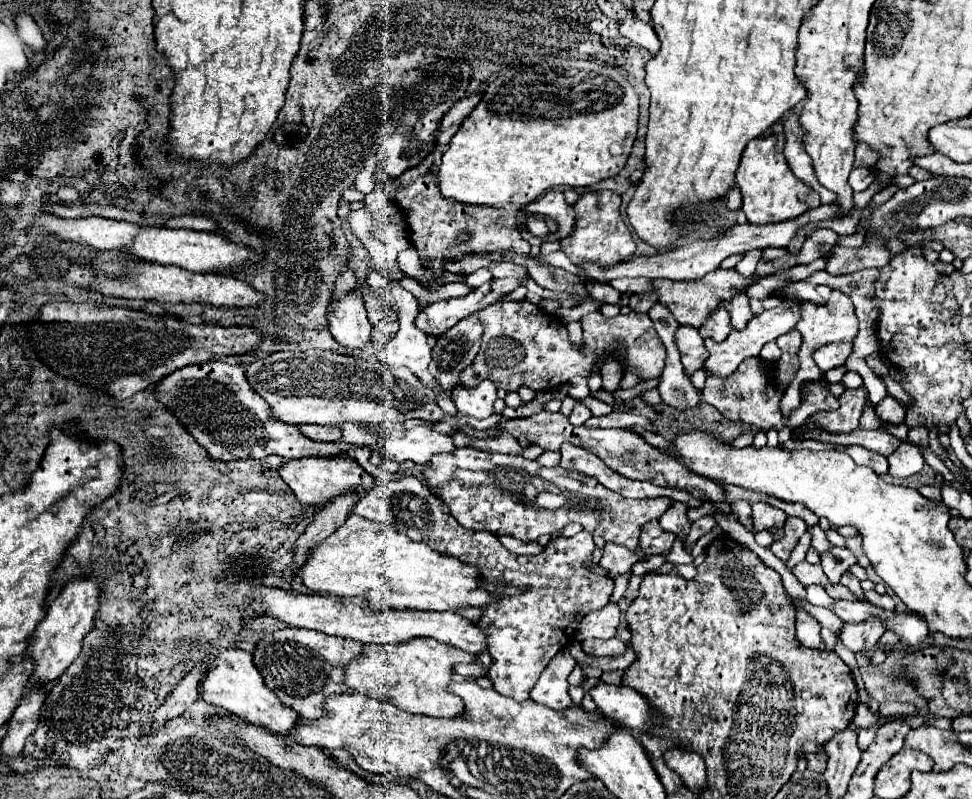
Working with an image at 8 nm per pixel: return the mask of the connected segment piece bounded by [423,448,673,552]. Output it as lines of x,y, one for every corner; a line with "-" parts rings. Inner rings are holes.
457,448
449,454
437,454
433,460
423,468
423,478
431,492
435,492
449,508
453,518
463,524
463,528
473,530
489,530
497,536
509,534
519,540
537,540
541,534
555,534
561,532
569,522
583,524
583,530
591,536
601,536
607,542
621,544
625,548
633,548
637,552
641,526
649,520
659,520
669,506
673,504
671,498
643,498
643,500
629,500
621,494
605,488
593,476
565,470
565,468
543,468
537,462
529,462
523,456
507,456
507,454
489,454
475,448

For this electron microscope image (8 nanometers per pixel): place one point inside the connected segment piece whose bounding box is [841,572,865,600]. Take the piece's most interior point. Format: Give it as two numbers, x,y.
847,579

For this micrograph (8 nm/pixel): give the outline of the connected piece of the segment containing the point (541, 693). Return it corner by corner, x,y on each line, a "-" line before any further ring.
561,652
559,656
555,656
549,666
545,668
545,672
541,674
539,682
535,684
531,698
543,706
549,706
553,710
565,710
569,708
571,696
569,696
569,674
575,668
575,660
571,654

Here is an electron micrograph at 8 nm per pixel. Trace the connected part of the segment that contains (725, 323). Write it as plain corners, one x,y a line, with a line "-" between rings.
717,306
709,314
709,320
705,320
705,324
699,328
699,334
703,338
713,338
719,342
719,336
727,336
729,332
729,320
729,312
723,306

